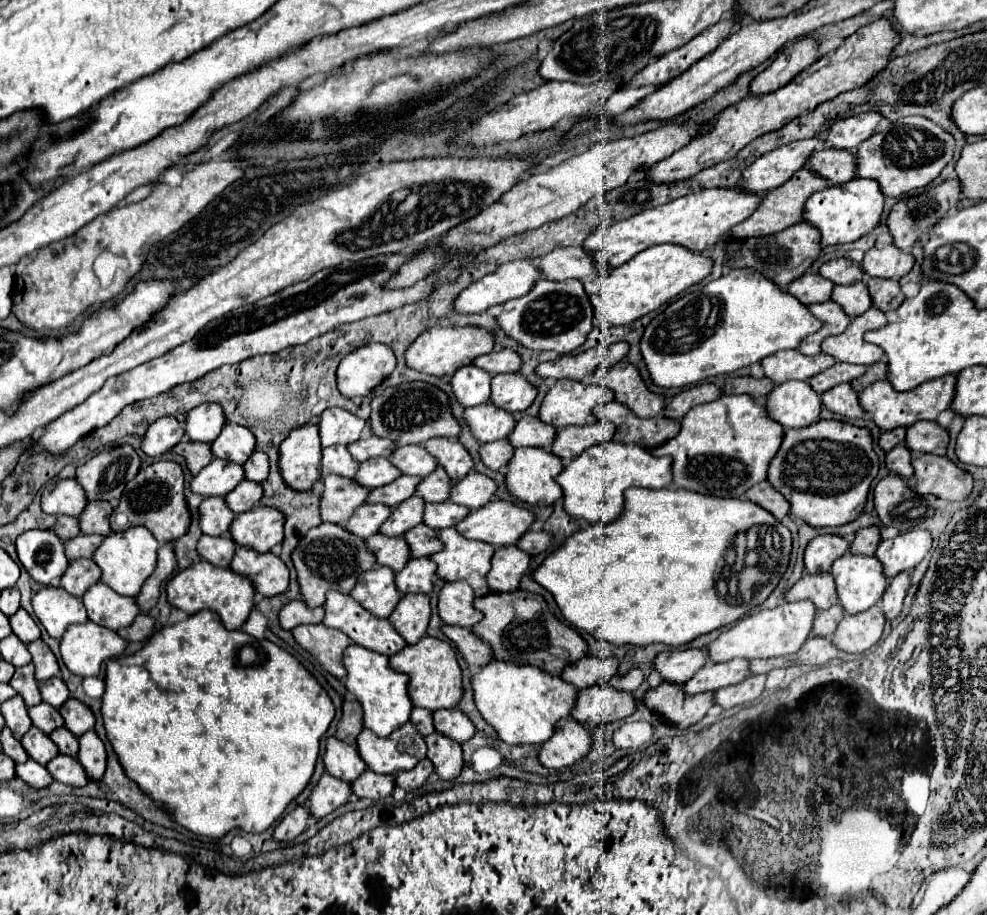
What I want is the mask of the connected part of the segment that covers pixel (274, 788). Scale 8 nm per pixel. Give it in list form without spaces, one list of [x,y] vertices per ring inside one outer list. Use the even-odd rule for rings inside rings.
[[[200,610],[200,612],[192,614],[186,622],[178,622],[178,624],[160,628],[144,644],[142,650],[138,650],[132,656],[120,656],[120,658],[108,660],[108,664],[106,664],[106,692],[102,696],[102,718],[104,718],[106,734],[112,742],[114,752],[118,754],[124,770],[138,786],[142,786],[144,792],[148,792],[152,796],[152,800],[168,804],[174,810],[178,824],[192,830],[194,834],[202,834],[208,838],[222,838],[232,828],[242,828],[244,832],[254,832],[254,834],[270,828],[280,818],[280,814],[286,810],[286,806],[308,786],[308,782],[314,774],[318,754],[320,754],[320,738],[330,728],[334,716],[336,716],[336,708],[334,708],[328,692],[290,652],[282,650],[280,646],[276,646],[270,640],[256,640],[242,630],[228,630],[222,624],[220,616],[212,610]],[[244,648],[254,650],[252,662],[242,662],[240,654]]]

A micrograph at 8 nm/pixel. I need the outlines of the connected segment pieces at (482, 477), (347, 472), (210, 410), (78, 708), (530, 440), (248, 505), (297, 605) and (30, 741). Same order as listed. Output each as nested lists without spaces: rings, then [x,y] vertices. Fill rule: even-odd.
[[[472,470],[472,472],[468,472],[466,478],[462,478],[460,482],[456,482],[452,486],[450,500],[456,504],[462,504],[462,506],[468,506],[470,510],[478,510],[480,506],[484,506],[492,500],[496,490],[498,490],[498,486],[490,476]]]
[[[328,446],[322,450],[322,468],[340,476],[348,476],[354,478],[356,470],[360,468],[360,462],[356,462],[352,458],[352,454],[348,452],[348,446]]]
[[[216,402],[196,406],[186,416],[186,436],[196,442],[214,442],[226,424],[224,408]]]
[[[70,696],[64,702],[64,706],[60,708],[60,714],[64,716],[64,726],[68,726],[68,730],[72,730],[76,736],[82,736],[84,732],[92,730],[96,724],[94,712],[74,696]]]
[[[524,414],[516,422],[514,432],[508,436],[508,440],[514,448],[536,446],[536,448],[544,448],[544,450],[552,448],[554,438],[556,438],[556,426],[552,428],[552,424],[546,424],[538,416],[528,416],[528,414]]]
[[[244,480],[244,482],[240,482],[240,484],[226,496],[226,502],[228,502],[228,508],[232,508],[236,514],[242,514],[242,512],[252,510],[252,508],[260,502],[262,494],[264,494],[262,484],[252,482],[252,480]]]
[[[292,600],[280,612],[280,626],[292,630],[300,624],[318,624],[324,620],[324,608],[308,608],[304,600]]]
[[[32,726],[20,742],[24,744],[28,756],[40,764],[46,764],[48,760],[52,760],[58,754],[58,746],[52,742],[52,738],[36,726]]]

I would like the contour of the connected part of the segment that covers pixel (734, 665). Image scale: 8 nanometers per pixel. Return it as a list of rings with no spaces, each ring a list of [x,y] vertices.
[[[736,658],[730,662],[718,662],[718,664],[706,664],[702,666],[686,684],[686,694],[698,694],[698,692],[716,692],[718,688],[742,682],[746,676],[750,676],[750,660]]]

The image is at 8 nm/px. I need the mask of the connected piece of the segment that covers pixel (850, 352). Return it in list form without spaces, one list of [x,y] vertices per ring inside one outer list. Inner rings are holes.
[[[870,308],[862,316],[854,318],[840,336],[830,336],[822,342],[822,352],[832,354],[838,362],[850,362],[850,364],[864,364],[870,366],[874,362],[880,362],[884,358],[884,350],[876,344],[864,342],[864,332],[878,330],[886,326],[886,314],[878,308]]]

